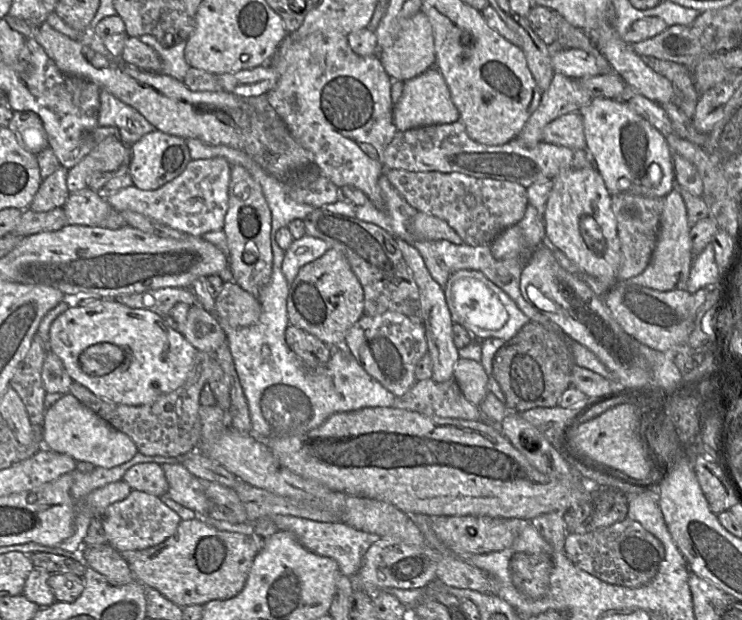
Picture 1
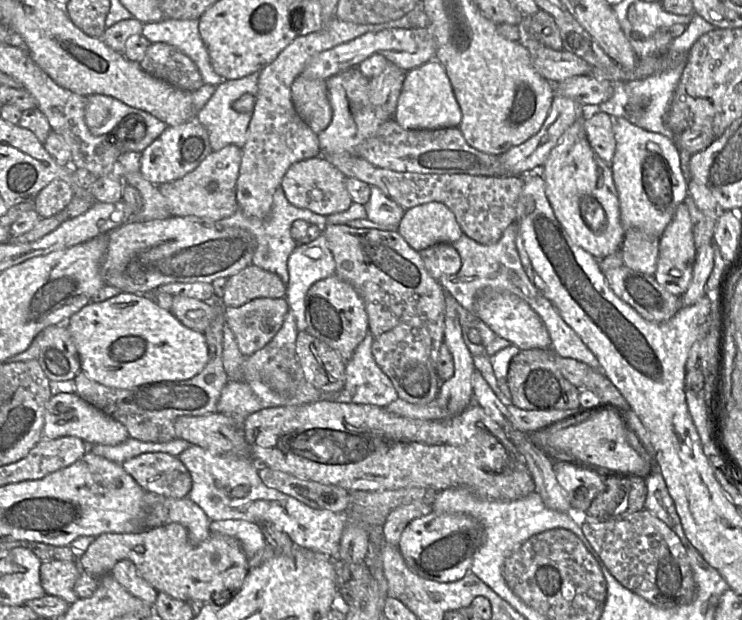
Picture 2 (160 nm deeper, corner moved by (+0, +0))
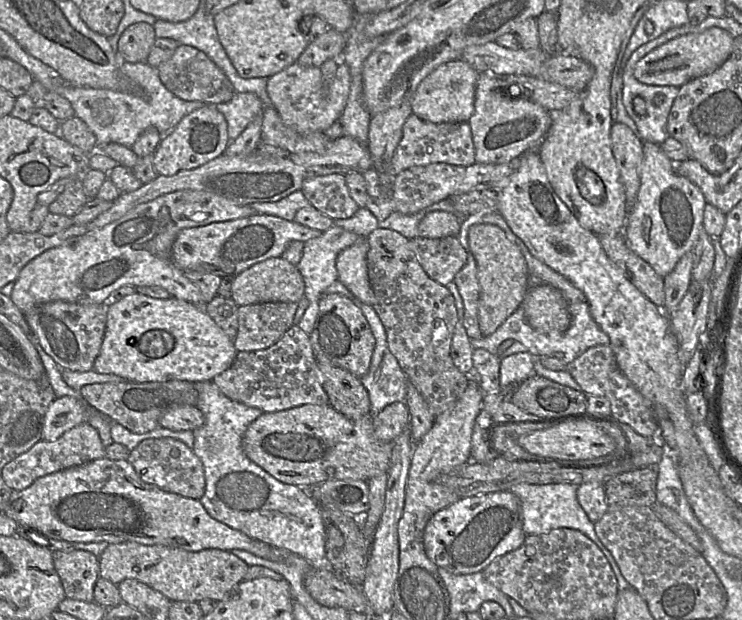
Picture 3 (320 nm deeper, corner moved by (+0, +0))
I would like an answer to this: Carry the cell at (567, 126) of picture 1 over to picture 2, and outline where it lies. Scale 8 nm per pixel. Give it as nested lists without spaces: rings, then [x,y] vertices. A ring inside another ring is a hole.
[[[600,111],[584,121],[584,129],[590,146],[608,164],[611,163],[616,148],[612,126],[613,117]]]

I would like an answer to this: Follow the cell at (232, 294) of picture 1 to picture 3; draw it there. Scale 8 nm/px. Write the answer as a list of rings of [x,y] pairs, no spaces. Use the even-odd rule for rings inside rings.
[[[263,302],[239,306],[238,331],[233,339],[237,351],[255,351],[274,345],[283,334],[294,325],[297,310],[295,302]]]

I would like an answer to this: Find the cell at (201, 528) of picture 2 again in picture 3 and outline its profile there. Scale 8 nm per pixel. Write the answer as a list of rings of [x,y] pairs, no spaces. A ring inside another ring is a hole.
[[[104,457],[40,477],[26,489],[15,491],[2,513],[16,521],[18,525],[37,530],[52,539],[72,543],[136,542],[175,547],[190,552],[212,548],[226,551],[240,549],[275,562],[284,562],[289,554],[293,554],[215,520],[199,499],[166,492],[154,484],[143,482],[127,459],[113,460]]]

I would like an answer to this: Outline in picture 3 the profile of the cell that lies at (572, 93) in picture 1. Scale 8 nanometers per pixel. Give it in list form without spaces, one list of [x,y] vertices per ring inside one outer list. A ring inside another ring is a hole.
[[[518,156],[507,163],[484,164],[475,162],[469,166],[432,163],[405,169],[394,177],[392,184],[395,211],[403,214],[415,214],[456,194],[484,189],[499,190],[518,169],[521,159],[522,156]]]

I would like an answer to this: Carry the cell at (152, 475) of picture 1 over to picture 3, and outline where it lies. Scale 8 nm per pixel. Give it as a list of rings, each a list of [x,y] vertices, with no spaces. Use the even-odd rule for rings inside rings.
[[[151,438],[140,442],[127,458],[140,479],[160,489],[192,499],[200,499],[205,492],[203,463],[193,449],[184,442],[171,438]]]

